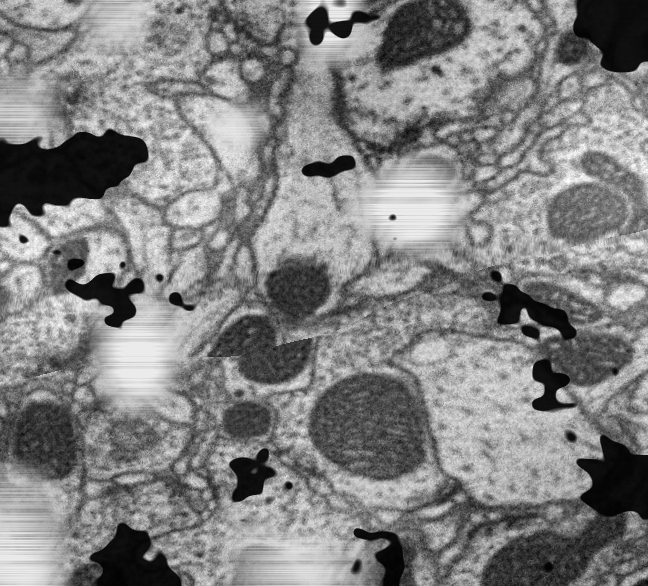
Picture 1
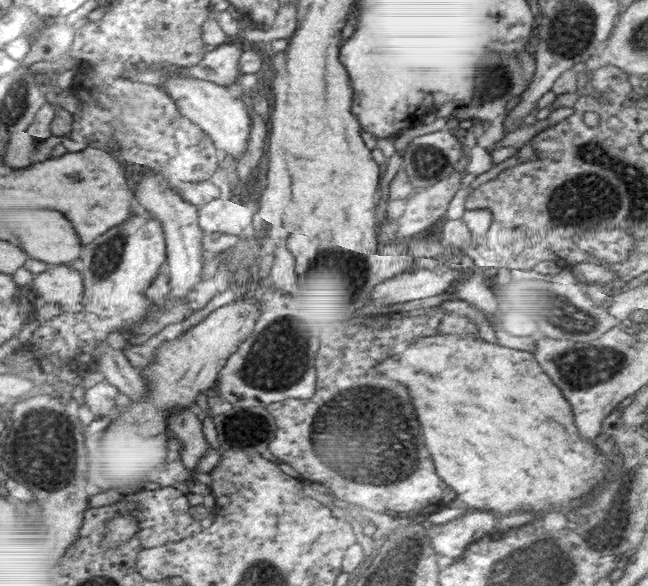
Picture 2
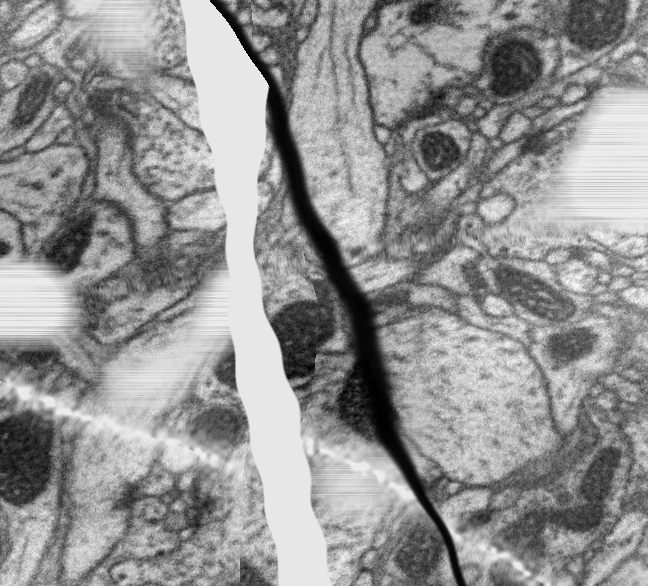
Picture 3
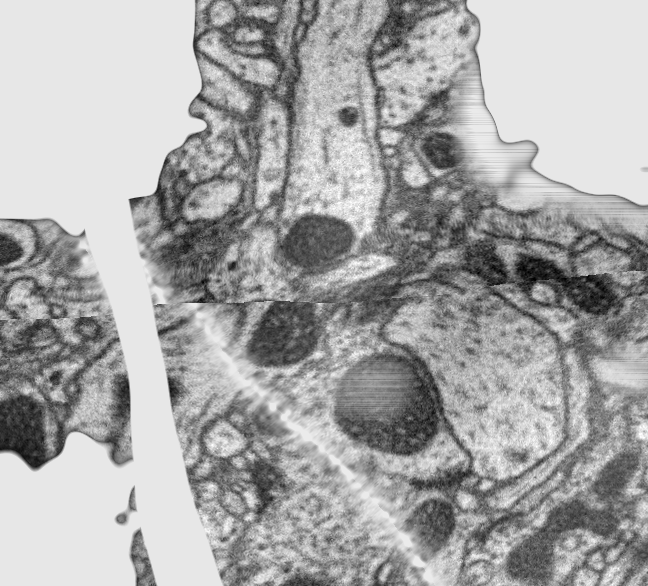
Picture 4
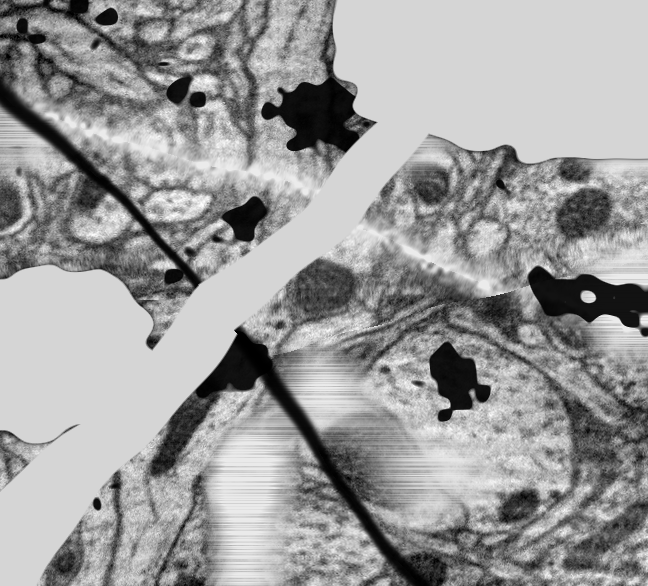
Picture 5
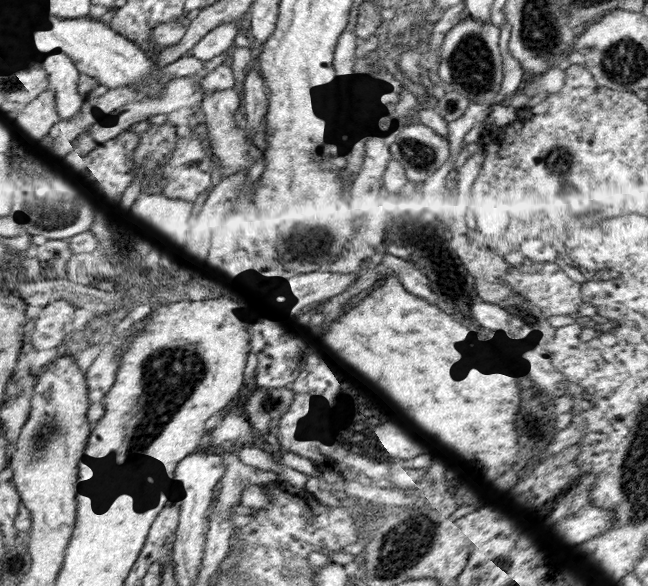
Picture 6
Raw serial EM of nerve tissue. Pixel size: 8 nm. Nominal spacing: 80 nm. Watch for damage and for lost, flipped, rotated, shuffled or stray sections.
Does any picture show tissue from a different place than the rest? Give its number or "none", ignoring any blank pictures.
none

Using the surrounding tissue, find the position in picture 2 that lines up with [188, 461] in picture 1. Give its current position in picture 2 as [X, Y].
[188, 470]

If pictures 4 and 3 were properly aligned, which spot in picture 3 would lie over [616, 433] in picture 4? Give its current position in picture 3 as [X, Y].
[598, 435]

